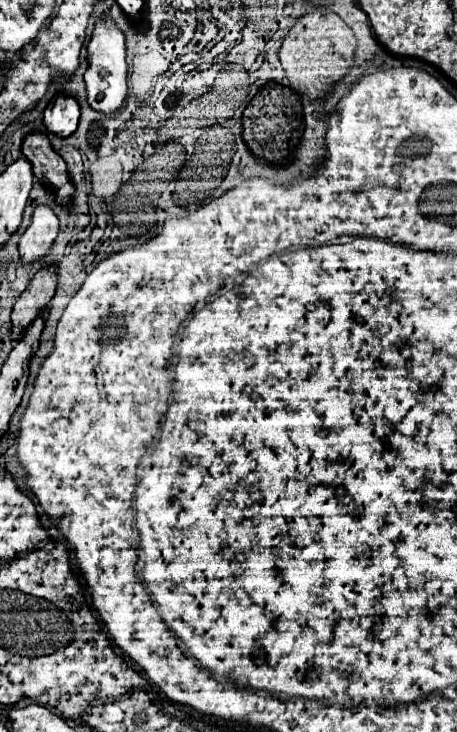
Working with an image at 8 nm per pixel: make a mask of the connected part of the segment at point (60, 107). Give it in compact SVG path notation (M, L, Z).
M58 97L44 111L44 125L58 137L70 137L80 119L80 107L74 97Z

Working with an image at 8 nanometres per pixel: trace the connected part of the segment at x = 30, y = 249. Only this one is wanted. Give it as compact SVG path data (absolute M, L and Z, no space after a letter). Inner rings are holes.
M46 205L36 207L30 227L20 237L20 245L18 245L20 263L32 265L40 257L48 255L56 235L58 235L58 217Z

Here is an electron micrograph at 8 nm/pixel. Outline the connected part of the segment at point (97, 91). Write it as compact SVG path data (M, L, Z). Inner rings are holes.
M106 17L104 21L96 23L92 41L88 43L88 69L84 73L86 81L86 97L88 105L100 113L114 113L118 111L128 95L126 87L126 47L124 47L124 35L116 27L116 23Z

